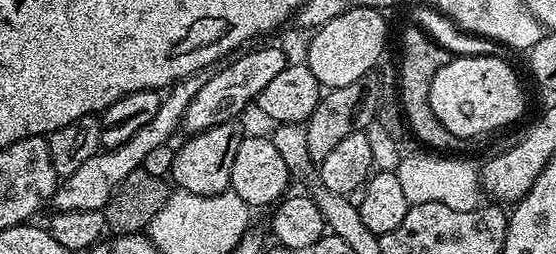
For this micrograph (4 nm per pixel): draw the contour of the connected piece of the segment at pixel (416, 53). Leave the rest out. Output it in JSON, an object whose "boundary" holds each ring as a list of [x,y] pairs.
{"boundary":[[[407,25],[407,28],[404,29],[403,56],[399,59],[397,98],[403,112],[406,130],[410,134],[412,131],[427,146],[424,148],[435,153],[459,153],[462,152],[459,150],[465,147],[464,139],[449,133],[449,129],[445,129],[445,125],[441,125],[441,121],[437,121],[437,117],[429,105],[429,85],[433,85],[433,77],[437,77],[437,69],[441,69],[452,58],[451,53],[442,48],[437,41],[431,39],[421,28]]]}

